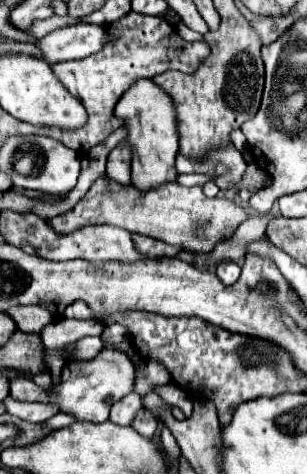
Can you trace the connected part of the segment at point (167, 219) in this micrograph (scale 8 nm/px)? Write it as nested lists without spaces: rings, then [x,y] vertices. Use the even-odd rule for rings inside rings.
[[[99,177],[71,211],[53,217],[49,223],[57,233],[71,233],[85,225],[107,223],[127,229],[129,233],[147,235],[169,245],[183,247],[191,253],[211,253],[219,241],[231,237],[235,229],[247,219],[247,209],[229,199],[209,199],[203,195],[201,187],[183,187],[179,183],[167,183],[141,195],[133,185],[121,185],[109,177]]]

